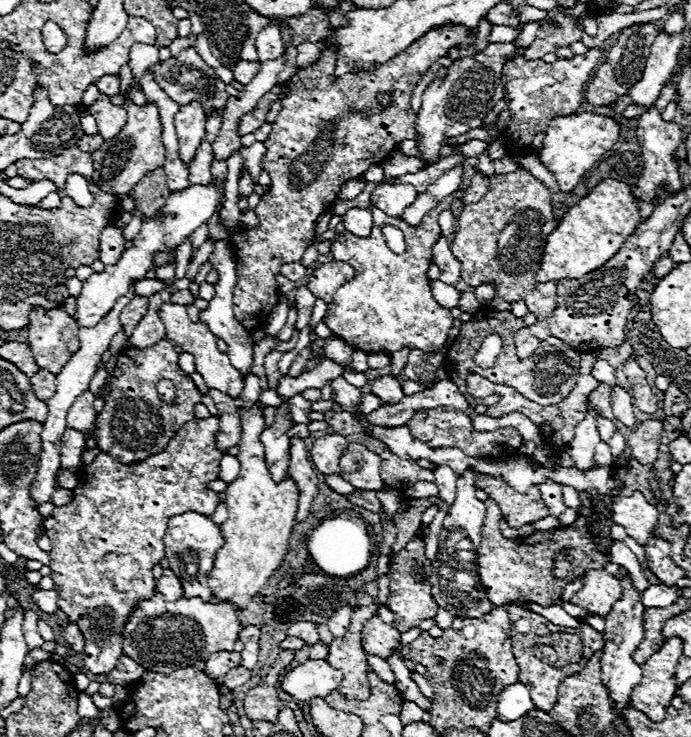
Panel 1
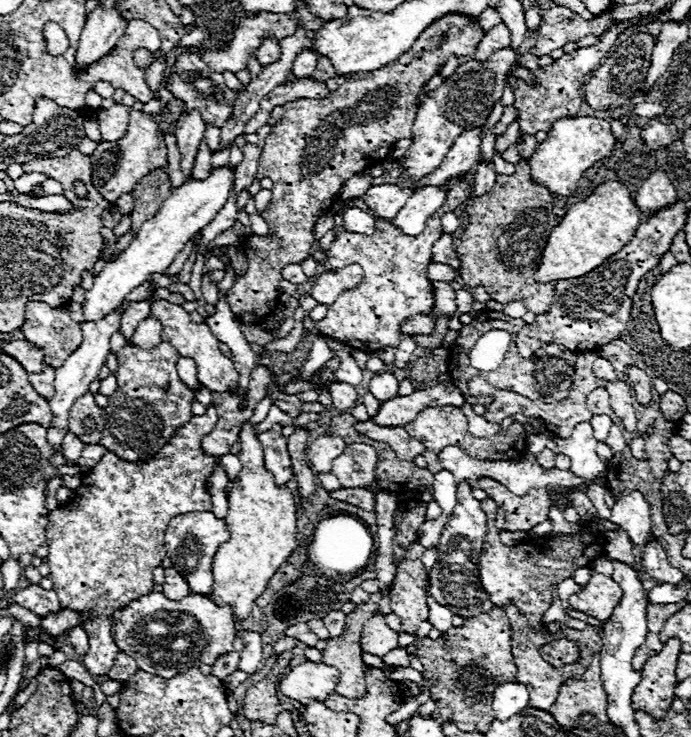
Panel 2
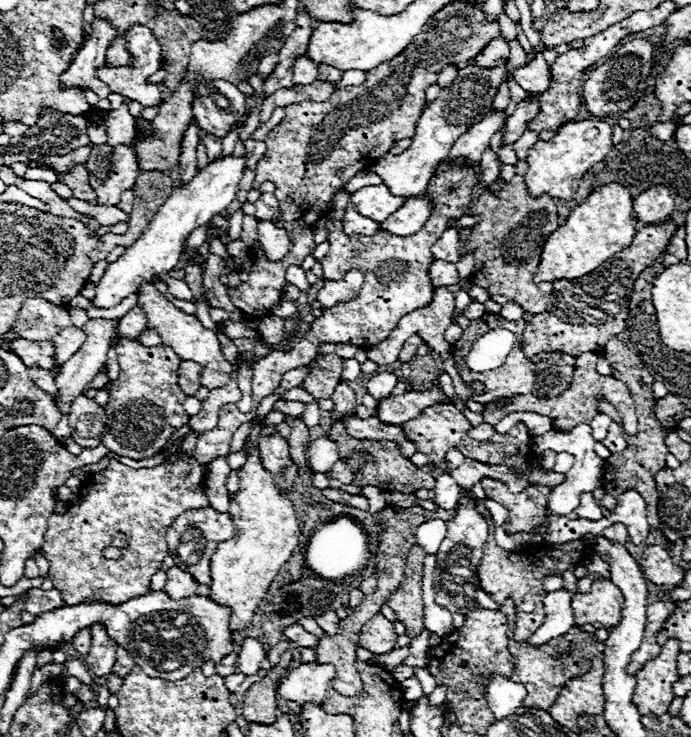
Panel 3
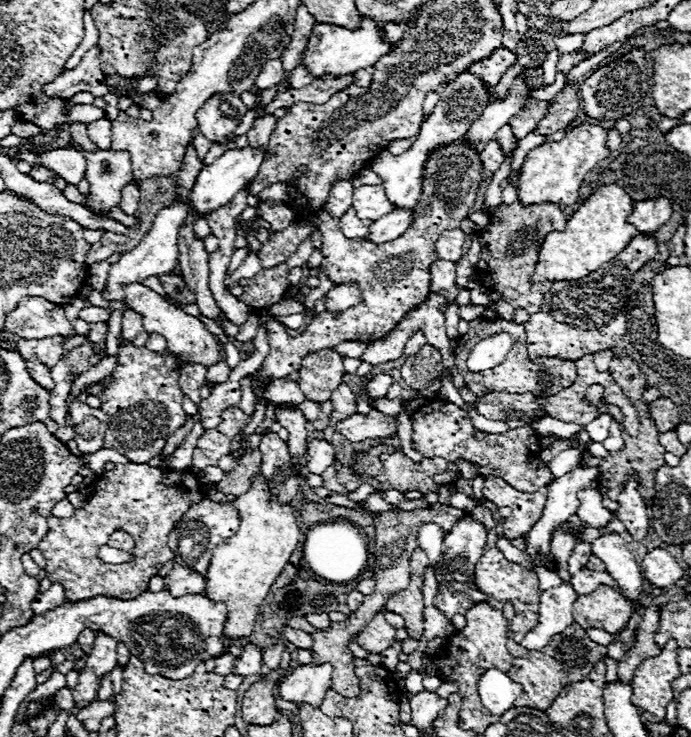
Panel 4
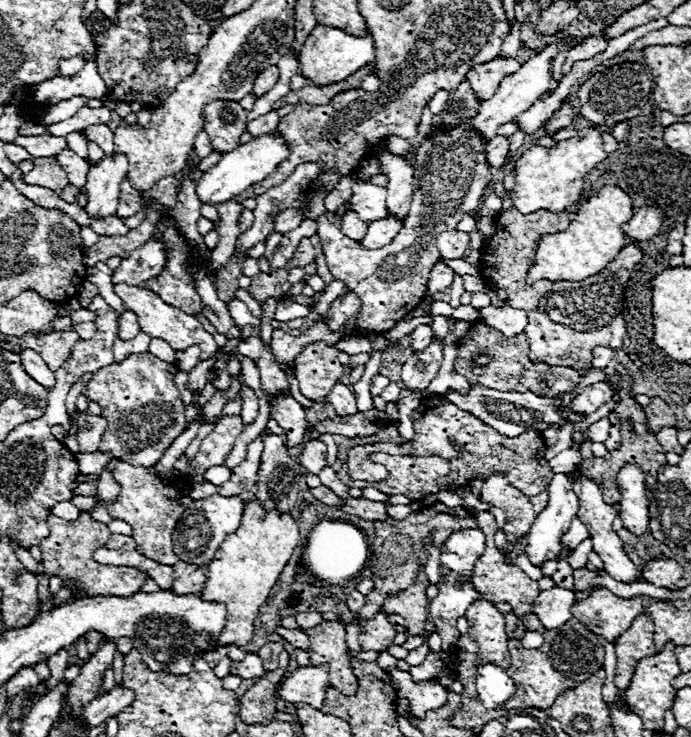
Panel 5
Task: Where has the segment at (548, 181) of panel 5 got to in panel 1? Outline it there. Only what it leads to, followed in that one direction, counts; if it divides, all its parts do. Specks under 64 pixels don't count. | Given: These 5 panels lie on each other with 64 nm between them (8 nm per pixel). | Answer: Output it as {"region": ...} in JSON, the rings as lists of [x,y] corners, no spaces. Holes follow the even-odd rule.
{"region":[[[592,112],[558,116],[548,124],[544,144],[536,152],[536,156],[548,168],[548,172],[554,174],[560,192],[572,192],[574,186],[580,182],[582,174],[588,168],[592,168],[592,164],[598,162],[608,150],[612,150],[612,146],[618,140],[618,134],[620,128],[614,124],[610,116],[592,114]]]}

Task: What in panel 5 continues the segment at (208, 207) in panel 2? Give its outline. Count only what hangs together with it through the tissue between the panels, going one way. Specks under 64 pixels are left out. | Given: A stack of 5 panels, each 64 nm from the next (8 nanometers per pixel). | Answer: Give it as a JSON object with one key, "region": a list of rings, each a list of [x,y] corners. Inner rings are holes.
{"region":[[[270,132],[260,138],[252,138],[248,144],[240,144],[236,150],[222,154],[220,162],[202,174],[196,186],[196,194],[200,202],[208,202],[208,204],[212,202],[222,204],[226,200],[232,200],[240,192],[248,190],[252,184],[268,178],[280,166],[280,162],[284,162],[288,156],[290,156],[290,146],[286,146],[286,142],[278,134]],[[148,240],[144,248],[132,252],[132,256],[120,264],[120,268],[112,274],[112,282],[114,284],[126,282],[126,284],[138,286],[140,282],[162,274],[164,264],[166,264],[166,256],[164,256],[162,244]]]}

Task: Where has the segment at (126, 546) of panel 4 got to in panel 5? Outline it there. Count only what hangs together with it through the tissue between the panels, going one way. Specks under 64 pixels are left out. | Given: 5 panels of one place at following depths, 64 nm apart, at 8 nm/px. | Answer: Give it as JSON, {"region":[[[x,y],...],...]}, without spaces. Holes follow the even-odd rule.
{"region":[[[112,534],[108,538],[108,542],[104,544],[104,548],[108,550],[136,550],[136,542],[130,536],[122,536],[122,534]]]}

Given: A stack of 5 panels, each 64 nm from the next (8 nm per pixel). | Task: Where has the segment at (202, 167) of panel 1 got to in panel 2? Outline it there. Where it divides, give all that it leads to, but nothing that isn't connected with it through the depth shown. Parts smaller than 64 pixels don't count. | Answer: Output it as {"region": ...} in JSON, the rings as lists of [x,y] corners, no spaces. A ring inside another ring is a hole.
{"region":[[[202,142],[200,148],[198,148],[198,156],[196,156],[196,162],[194,162],[194,172],[192,172],[192,178],[198,178],[198,180],[204,180],[208,178],[208,172],[210,172],[210,148]]]}

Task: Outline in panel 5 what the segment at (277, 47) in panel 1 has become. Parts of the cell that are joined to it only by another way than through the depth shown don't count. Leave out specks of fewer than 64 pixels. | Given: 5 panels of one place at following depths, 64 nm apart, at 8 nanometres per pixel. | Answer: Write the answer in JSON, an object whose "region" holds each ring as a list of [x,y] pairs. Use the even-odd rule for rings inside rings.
{"region":[[[276,66],[264,70],[264,72],[256,78],[256,82],[254,82],[254,88],[252,88],[254,98],[264,96],[264,94],[266,94],[274,84],[276,84],[276,80],[278,80],[278,68],[276,68]]]}

